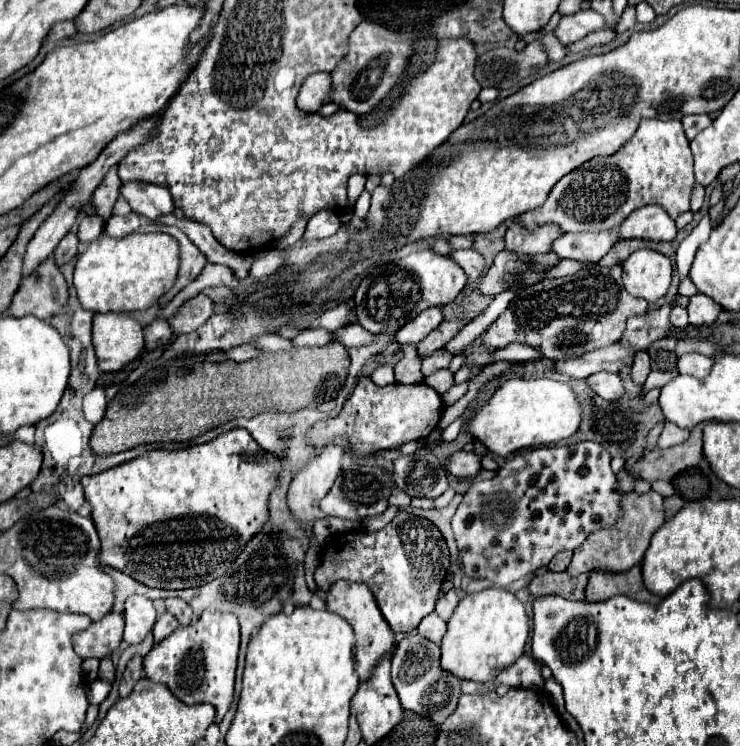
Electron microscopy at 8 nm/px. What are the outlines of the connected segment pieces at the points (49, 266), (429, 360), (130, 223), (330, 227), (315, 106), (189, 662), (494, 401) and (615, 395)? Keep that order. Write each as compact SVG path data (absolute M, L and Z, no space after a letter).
M45 259L35 273L23 277L9 307L9 315L35 315L39 319L49 319L63 309L67 297L69 291L63 273L53 259Z
M441 349L441 351L437 351L437 353L429 355L429 357L425 357L425 359L423 359L423 367L421 367L423 375L431 375L431 373L435 373L435 371L439 371L439 369L445 369L445 367L449 365L451 357L453 357L453 355L451 355L449 351L445 351L445 349Z
M129 213L125 217L117 217L113 215L107 223L105 223L105 233L111 237L125 237L133 231L139 229L139 215L137 213Z
M321 210L307 223L307 228L301 239L324 239L334 235L341 226L341 222L332 210Z
M313 73L305 79L299 97L297 107L307 113L319 111L325 103L329 103L331 97L331 75L329 73Z
M205 611L193 625L179 627L171 637L157 643L143 659L145 675L153 683L163 683L183 703L211 703L217 709L215 723L233 701L235 669L239 651L239 621L233 613Z
M507 379L503 381L495 393L491 395L491 399L475 411L475 417L469 421L467 429L469 433L481 441L491 453L499 455L499 457L507 457L513 451L525 449L525 447L541 447L541 445L549 445L549 443L559 443L567 437L571 437L577 427L581 423L581 407L579 401L575 397L575 393L571 391L569 385L559 383L559 381L551 381L551 379Z
M599 371L599 373L593 373L591 377L585 379L587 385L603 399L607 401L617 401L621 399L623 395L623 385L621 385L621 379L617 373L609 373L609 371Z

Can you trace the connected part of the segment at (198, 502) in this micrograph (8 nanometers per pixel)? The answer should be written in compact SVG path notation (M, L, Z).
M233 429L209 443L177 451L147 451L141 457L83 477L85 499L91 503L93 523L101 539L101 565L115 567L147 587L187 589L221 577L239 557L247 541L263 529L269 517L269 495L279 487L283 461L259 449L245 429Z

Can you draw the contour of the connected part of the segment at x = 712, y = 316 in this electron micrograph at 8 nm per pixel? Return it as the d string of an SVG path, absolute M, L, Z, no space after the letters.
M693 295L689 299L689 307L687 307L687 313L689 313L689 321L695 323L695 325L703 325L703 323L711 323L717 319L721 307L709 299L707 295Z

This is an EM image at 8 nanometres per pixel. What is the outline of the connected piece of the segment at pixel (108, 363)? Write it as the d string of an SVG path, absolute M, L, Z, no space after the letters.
M129 313L95 315L93 345L99 361L99 371L119 371L143 351L143 327Z

